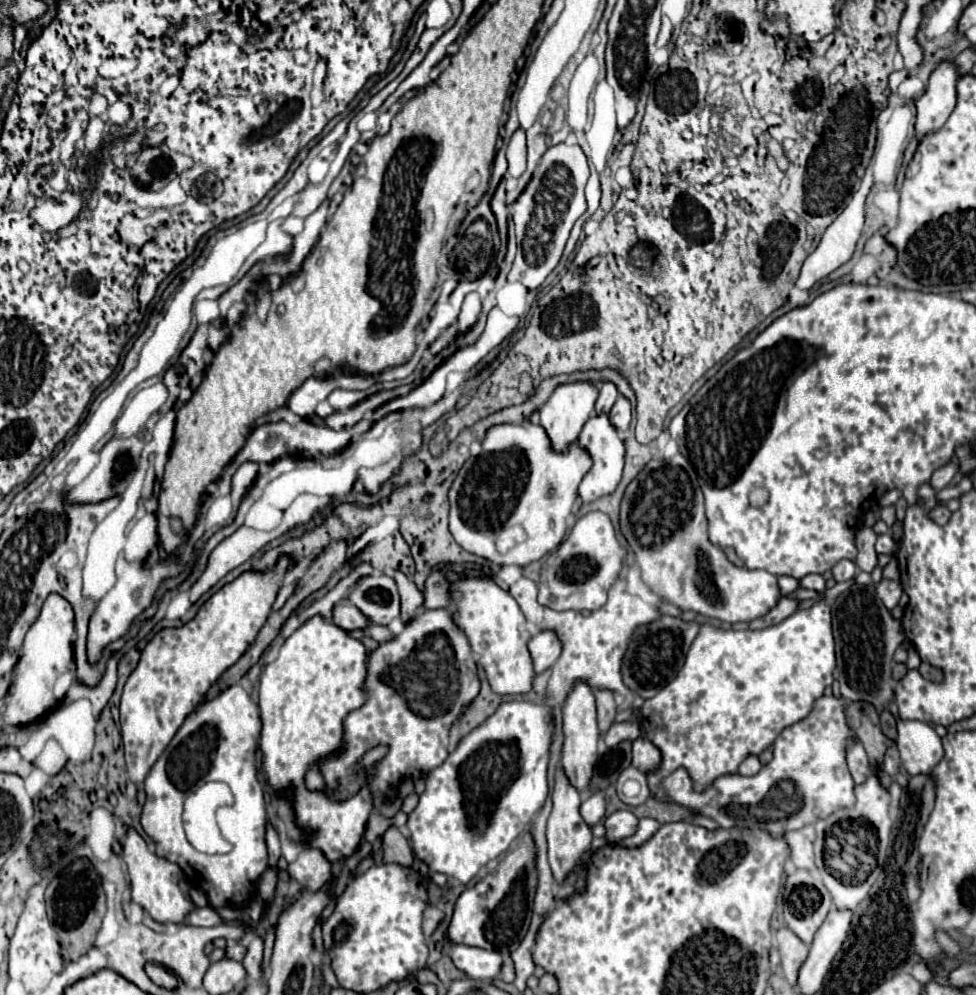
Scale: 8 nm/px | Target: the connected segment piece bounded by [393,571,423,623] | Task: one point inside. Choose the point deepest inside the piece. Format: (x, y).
(411, 598)

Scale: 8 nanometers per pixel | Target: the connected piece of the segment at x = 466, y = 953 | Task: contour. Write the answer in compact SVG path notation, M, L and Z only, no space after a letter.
M455 943L451 947L451 959L471 979L495 979L501 969L501 953L485 951L481 947L465 947Z

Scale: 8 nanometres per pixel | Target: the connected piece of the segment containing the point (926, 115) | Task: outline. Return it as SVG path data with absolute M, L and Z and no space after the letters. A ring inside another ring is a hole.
M943 61L931 73L925 95L919 97L915 103L917 105L917 123L915 123L917 137L923 137L943 127L943 123L947 121L947 117L951 115L957 103L957 93L955 93L957 79L959 79L959 73L953 61Z

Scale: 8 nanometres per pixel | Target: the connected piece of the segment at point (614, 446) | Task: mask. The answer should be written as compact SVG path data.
M599 413L599 415L591 415L589 421L585 423L581 435L579 435L579 443L591 453L593 459L593 467L589 469L589 473L583 477L581 485L579 485L579 495L585 503L595 501L603 495L609 495L615 491L615 487L621 481L621 473L623 473L623 457L625 457L625 445L623 439L619 435L619 431L613 427L609 413Z

